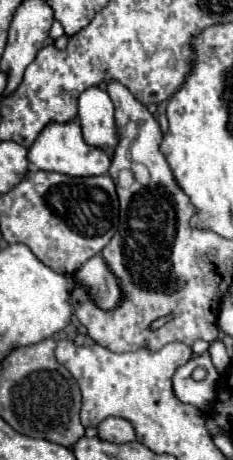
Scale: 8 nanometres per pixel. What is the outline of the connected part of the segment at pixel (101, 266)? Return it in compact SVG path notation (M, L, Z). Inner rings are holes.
M101 254L89 258L79 268L79 272L75 274L75 284L85 286L89 296L93 298L93 302L105 312L115 310L125 298L117 276L109 270L109 266Z

